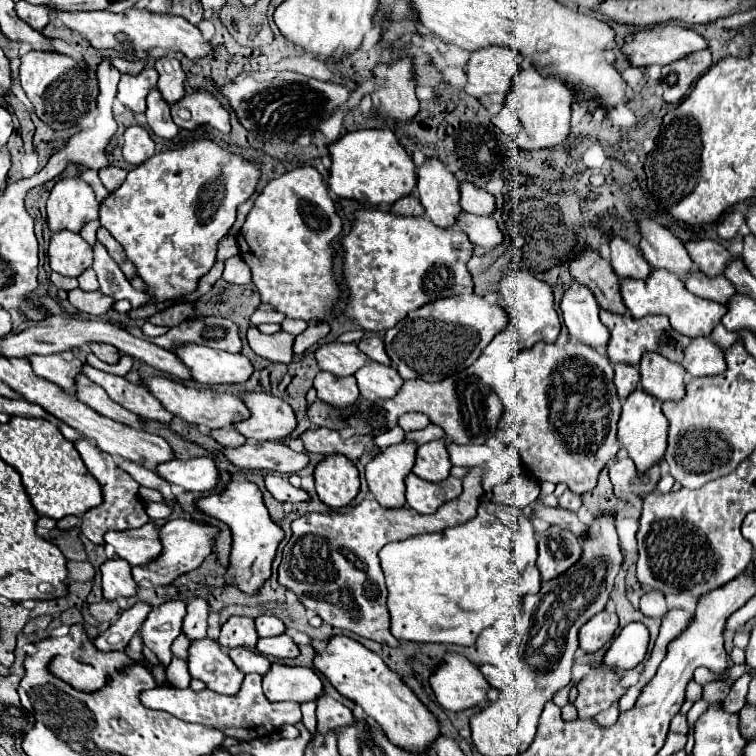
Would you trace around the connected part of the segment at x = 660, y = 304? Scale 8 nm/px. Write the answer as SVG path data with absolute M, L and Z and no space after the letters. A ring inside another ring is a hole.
M653 270L651 278L647 278L647 280L623 278L619 282L619 290L621 290L623 302L629 308L633 318L643 318L647 314L665 314L665 316L669 316L671 326L679 334L685 334L689 338L709 336L711 330L721 322L723 314L727 312L727 306L723 306L719 302L707 302L707 300L691 294L683 286L683 282L669 270Z

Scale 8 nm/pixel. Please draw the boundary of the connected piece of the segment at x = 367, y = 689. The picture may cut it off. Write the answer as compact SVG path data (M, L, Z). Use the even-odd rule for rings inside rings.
M347 636L331 638L327 650L317 650L315 668L321 670L343 696L359 704L367 716L375 718L381 724L383 732L389 736L389 740L399 748L411 752L419 750L425 754L427 746L439 736L437 718L419 702L411 688L403 684L397 672L389 670L375 652L367 650L357 640L351 640Z

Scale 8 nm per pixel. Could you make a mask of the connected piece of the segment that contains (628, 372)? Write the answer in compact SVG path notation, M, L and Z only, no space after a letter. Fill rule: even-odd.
M613 364L615 368L615 386L619 392L619 398L625 400L639 382L639 368L637 366L627 366L627 364Z

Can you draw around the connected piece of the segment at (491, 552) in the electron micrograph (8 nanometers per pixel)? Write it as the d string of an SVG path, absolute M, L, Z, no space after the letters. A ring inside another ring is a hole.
M491 488L485 490L485 498L479 502L477 516L469 522L447 528L443 532L419 534L391 542L379 550L379 560L389 590L387 606L391 612L391 632L395 638L411 642L447 642L473 646L483 628L493 626L497 618L511 612L511 608L517 606L525 594L535 594L541 584L541 576L535 566L537 540L531 520L515 506L493 502Z

